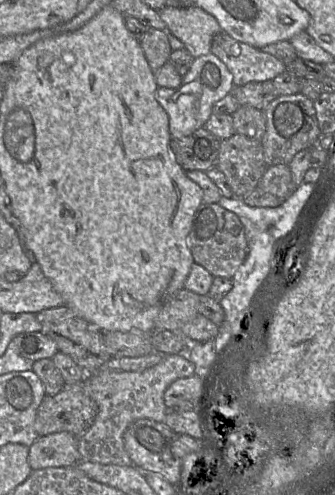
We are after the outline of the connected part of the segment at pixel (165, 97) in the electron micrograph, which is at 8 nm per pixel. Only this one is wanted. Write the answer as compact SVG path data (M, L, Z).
M211 52L194 59L178 88L158 87L156 98L169 116L171 139L181 139L190 136L197 129L203 127L212 115L214 104L222 100L233 89L234 84L231 72Z

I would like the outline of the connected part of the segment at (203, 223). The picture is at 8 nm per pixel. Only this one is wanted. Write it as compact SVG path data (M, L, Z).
M202 203L199 206L193 218L188 243L194 262L205 268L213 278L232 279L248 255L243 224L237 215L222 208L218 203Z

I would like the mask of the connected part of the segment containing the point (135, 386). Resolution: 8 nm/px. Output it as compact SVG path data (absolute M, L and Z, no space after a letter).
M166 355L158 364L143 371L97 371L88 373L84 390L97 404L98 412L92 426L78 437L78 450L83 461L105 465L132 466L125 450L123 435L127 427L138 419L165 423L167 407L164 392L177 379L195 375L195 366L184 355Z

